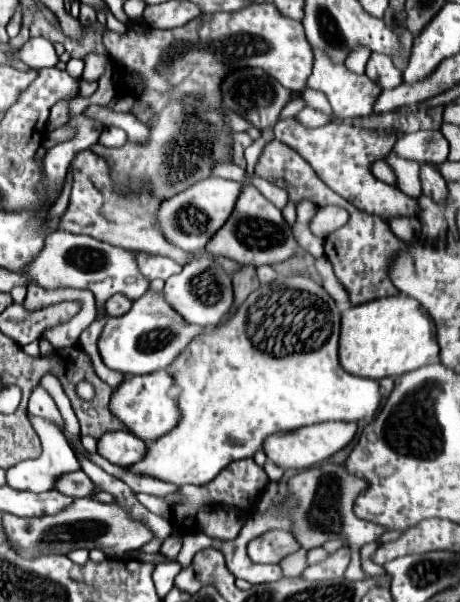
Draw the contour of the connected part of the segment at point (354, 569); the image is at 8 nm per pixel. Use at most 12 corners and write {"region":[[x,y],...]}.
{"region":[[359,553],[351,555],[345,577],[355,581],[367,579],[359,565]]}

